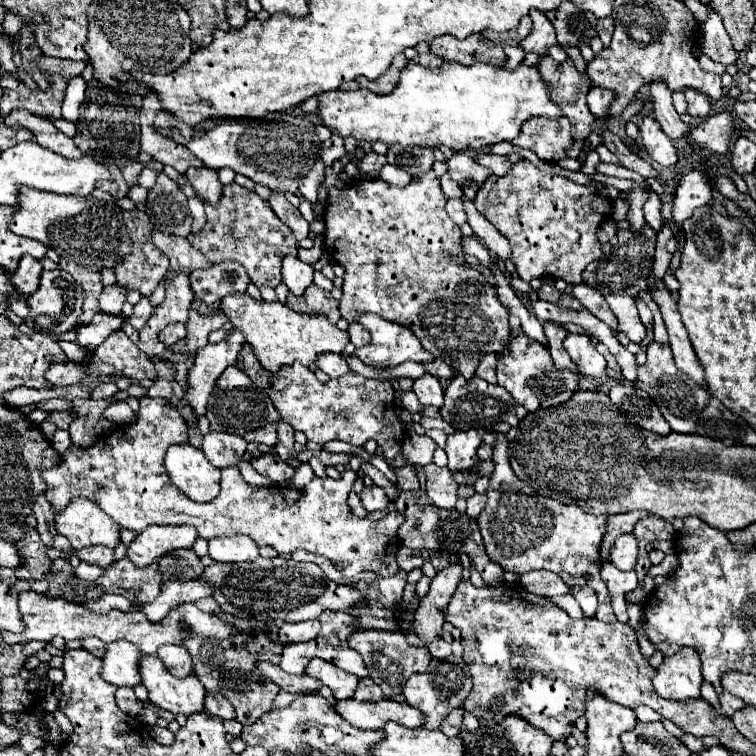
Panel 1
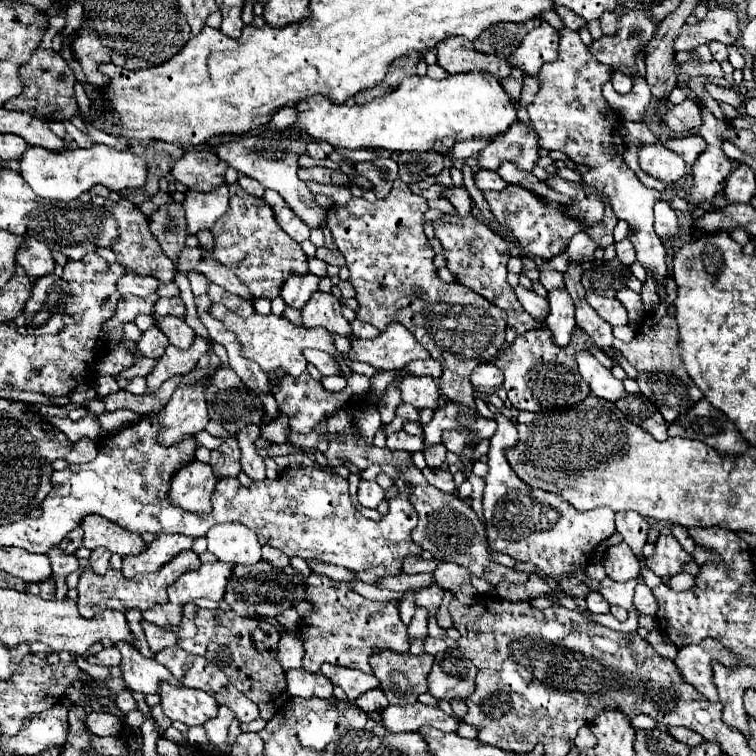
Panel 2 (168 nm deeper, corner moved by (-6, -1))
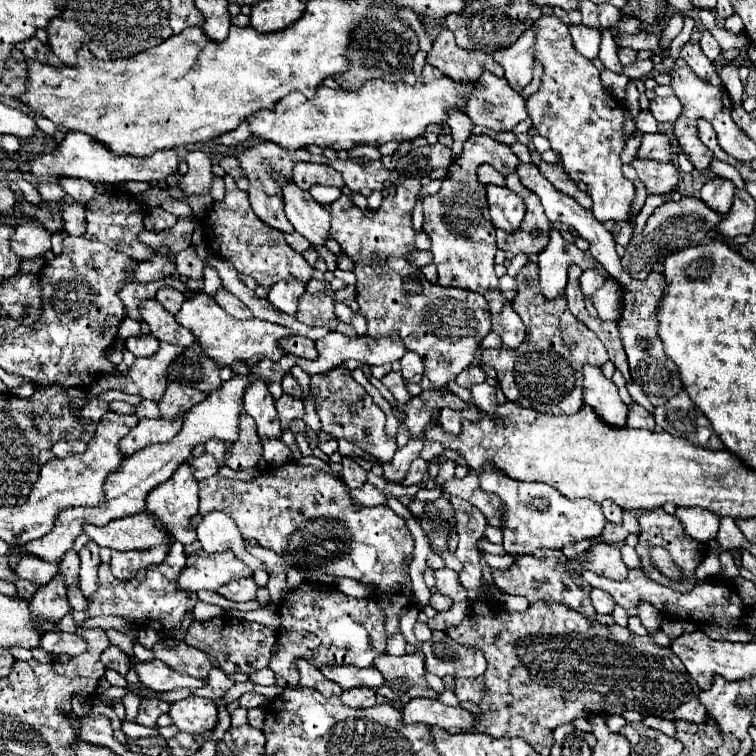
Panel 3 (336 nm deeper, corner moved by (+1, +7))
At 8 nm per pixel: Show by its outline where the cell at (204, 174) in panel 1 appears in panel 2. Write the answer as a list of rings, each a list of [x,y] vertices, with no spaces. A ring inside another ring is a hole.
[[[227,183],[217,187],[217,191],[187,191],[185,197],[185,215],[187,215],[187,231],[197,233],[201,229],[209,229],[217,217],[225,215],[229,209],[229,189]]]

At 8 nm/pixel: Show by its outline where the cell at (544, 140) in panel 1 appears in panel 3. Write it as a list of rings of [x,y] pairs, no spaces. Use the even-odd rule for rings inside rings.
[[[472,135],[464,143],[462,155],[448,167],[446,179],[436,195],[422,199],[424,209],[424,231],[432,241],[434,265],[438,269],[438,285],[460,287],[480,293],[490,303],[492,331],[500,335],[502,347],[518,349],[526,329],[518,319],[518,313],[498,291],[498,277],[494,275],[494,253],[496,253],[496,229],[490,223],[490,213],[484,185],[478,183],[477,169],[484,163],[500,167],[502,173],[510,173],[518,165],[518,157],[508,145],[498,143],[488,135]]]

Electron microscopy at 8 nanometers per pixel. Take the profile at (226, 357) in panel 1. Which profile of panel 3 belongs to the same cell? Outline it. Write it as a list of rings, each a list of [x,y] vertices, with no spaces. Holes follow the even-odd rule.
[[[180,415],[176,421],[166,421],[166,419],[140,419],[140,423],[122,439],[122,455],[130,457],[136,451],[152,445],[152,443],[162,443],[170,441],[182,427],[184,415]]]

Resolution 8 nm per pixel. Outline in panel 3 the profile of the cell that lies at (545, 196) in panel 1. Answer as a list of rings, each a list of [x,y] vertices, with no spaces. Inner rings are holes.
[[[486,185],[486,193],[488,193],[488,207],[494,227],[504,229],[508,233],[516,231],[526,213],[524,201],[508,187]]]

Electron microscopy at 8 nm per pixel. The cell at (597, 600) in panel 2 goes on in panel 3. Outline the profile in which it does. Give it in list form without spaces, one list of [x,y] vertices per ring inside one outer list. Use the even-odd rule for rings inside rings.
[[[592,589],[592,593],[590,593],[590,597],[592,597],[592,603],[594,603],[594,607],[596,607],[596,611],[600,613],[600,615],[610,615],[612,611],[614,611],[614,599],[612,599],[612,595],[606,595],[606,591],[602,591],[602,589]]]

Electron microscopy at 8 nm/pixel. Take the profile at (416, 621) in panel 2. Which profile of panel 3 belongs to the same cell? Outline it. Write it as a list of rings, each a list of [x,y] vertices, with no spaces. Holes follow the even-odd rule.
[[[400,633],[396,637],[388,637],[388,641],[386,641],[386,653],[390,653],[390,655],[402,655],[404,647],[406,647],[406,641],[404,641],[404,635],[400,635]]]

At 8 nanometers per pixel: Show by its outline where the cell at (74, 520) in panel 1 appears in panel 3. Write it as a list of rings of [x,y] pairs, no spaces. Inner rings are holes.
[[[144,511],[124,519],[114,519],[104,527],[86,525],[84,533],[100,547],[116,551],[142,551],[142,549],[152,549],[154,545],[170,547],[168,535],[160,531],[154,519]]]

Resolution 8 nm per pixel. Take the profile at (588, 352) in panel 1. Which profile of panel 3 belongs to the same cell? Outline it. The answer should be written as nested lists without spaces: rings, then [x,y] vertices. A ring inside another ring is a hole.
[[[592,365],[584,367],[584,405],[588,405],[608,427],[626,427],[628,407],[622,403],[618,387]]]

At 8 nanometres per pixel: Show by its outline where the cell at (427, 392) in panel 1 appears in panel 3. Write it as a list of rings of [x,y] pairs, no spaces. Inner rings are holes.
[[[390,371],[390,373],[384,375],[380,381],[388,387],[388,391],[394,395],[394,399],[396,399],[400,405],[404,405],[404,403],[410,401],[412,395],[406,391],[406,381],[402,379],[400,371]]]

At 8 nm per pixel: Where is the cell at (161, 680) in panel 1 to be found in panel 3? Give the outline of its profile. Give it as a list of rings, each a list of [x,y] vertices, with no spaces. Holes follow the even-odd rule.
[[[188,697],[184,701],[176,701],[170,707],[170,717],[180,731],[186,733],[204,733],[212,731],[218,723],[216,703],[204,697]]]

